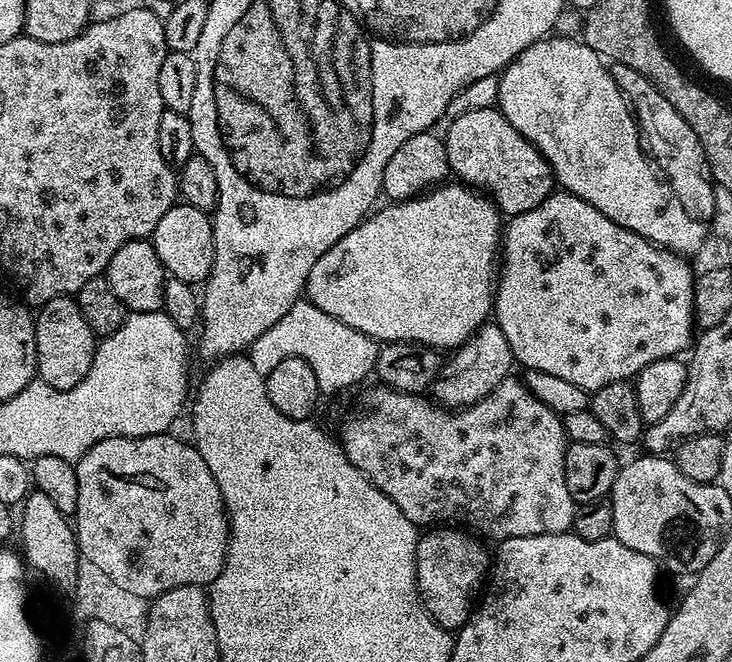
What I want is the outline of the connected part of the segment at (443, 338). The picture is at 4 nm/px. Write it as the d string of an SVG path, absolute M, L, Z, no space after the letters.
M445 182L427 192L423 196L416 196L412 200L385 203L385 208L377 207L360 225L350 234L346 234L318 262L314 262L314 270L310 270L308 281L304 287L306 300L317 308L317 313L327 319L340 320L346 326L366 334L372 340L384 344L410 342L424 344L428 348L437 350L455 350L467 340L493 315L494 289L498 279L498 253L502 248L502 213L487 195L473 190L463 182Z

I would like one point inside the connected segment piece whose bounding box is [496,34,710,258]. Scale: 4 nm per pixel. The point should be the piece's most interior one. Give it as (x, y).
(559, 94)

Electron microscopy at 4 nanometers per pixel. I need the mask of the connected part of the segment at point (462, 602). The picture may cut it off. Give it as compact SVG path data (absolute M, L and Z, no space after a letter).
M436 526L433 527L431 530L425 532L428 533L426 533L425 536L423 533L423 535L421 535L416 542L416 589L420 592L420 600L423 602L424 608L426 609L426 611L428 611L429 614L432 615L432 617L434 618L434 622L438 622L438 626L442 626L443 628L449 630L459 630L459 628L463 626L463 624L468 620L469 616L472 615L474 611L474 601L477 599L478 593L481 591L482 588L482 581L485 579L486 573L489 571L489 549L487 552L487 550L479 544L479 542L481 543L481 541L477 539L477 537L473 535L471 531L461 530L459 527L456 526Z

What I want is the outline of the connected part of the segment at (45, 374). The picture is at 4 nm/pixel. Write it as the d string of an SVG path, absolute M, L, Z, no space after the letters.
M59 296L39 305L36 322L36 376L55 390L70 390L86 377L95 356L97 337L93 336L82 310L78 310L72 296Z

